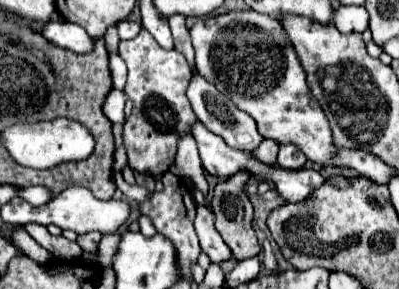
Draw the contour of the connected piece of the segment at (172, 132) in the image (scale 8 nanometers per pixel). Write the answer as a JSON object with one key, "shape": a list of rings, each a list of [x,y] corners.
{"shape":[[[144,28],[136,38],[122,40],[118,54],[128,66],[128,82],[124,86],[124,94],[134,104],[130,120],[124,124],[128,166],[148,176],[164,174],[174,162],[178,134],[188,132],[196,120],[194,110],[186,98],[186,86],[190,82],[188,62],[176,50],[160,48]]]}

